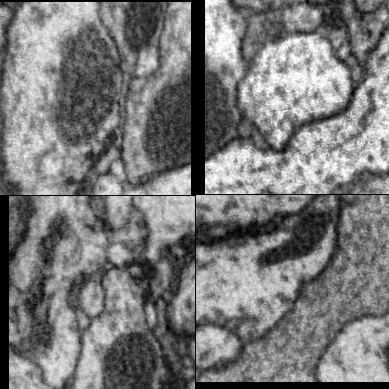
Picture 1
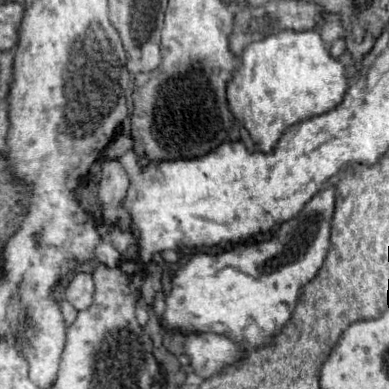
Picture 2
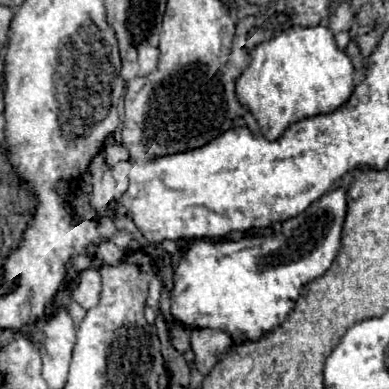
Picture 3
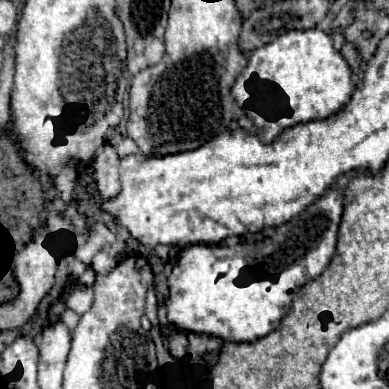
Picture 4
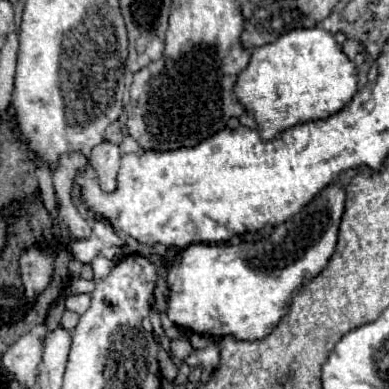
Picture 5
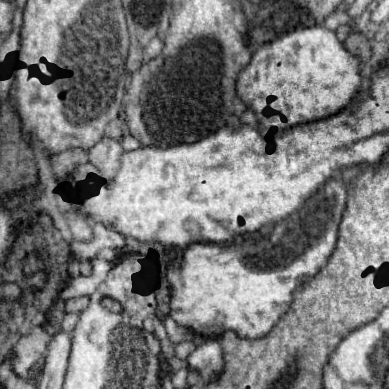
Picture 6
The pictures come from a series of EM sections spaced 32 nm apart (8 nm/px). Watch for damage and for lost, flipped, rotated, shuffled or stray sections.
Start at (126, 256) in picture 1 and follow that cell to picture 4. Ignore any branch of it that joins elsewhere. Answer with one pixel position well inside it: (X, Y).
(103, 264)

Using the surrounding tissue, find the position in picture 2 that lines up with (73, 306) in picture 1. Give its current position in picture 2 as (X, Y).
(61, 299)

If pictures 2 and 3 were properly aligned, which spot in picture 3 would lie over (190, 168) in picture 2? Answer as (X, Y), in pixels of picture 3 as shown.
(190, 163)

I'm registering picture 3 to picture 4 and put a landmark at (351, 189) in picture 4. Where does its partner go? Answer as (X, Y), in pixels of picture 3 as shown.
(356, 184)

